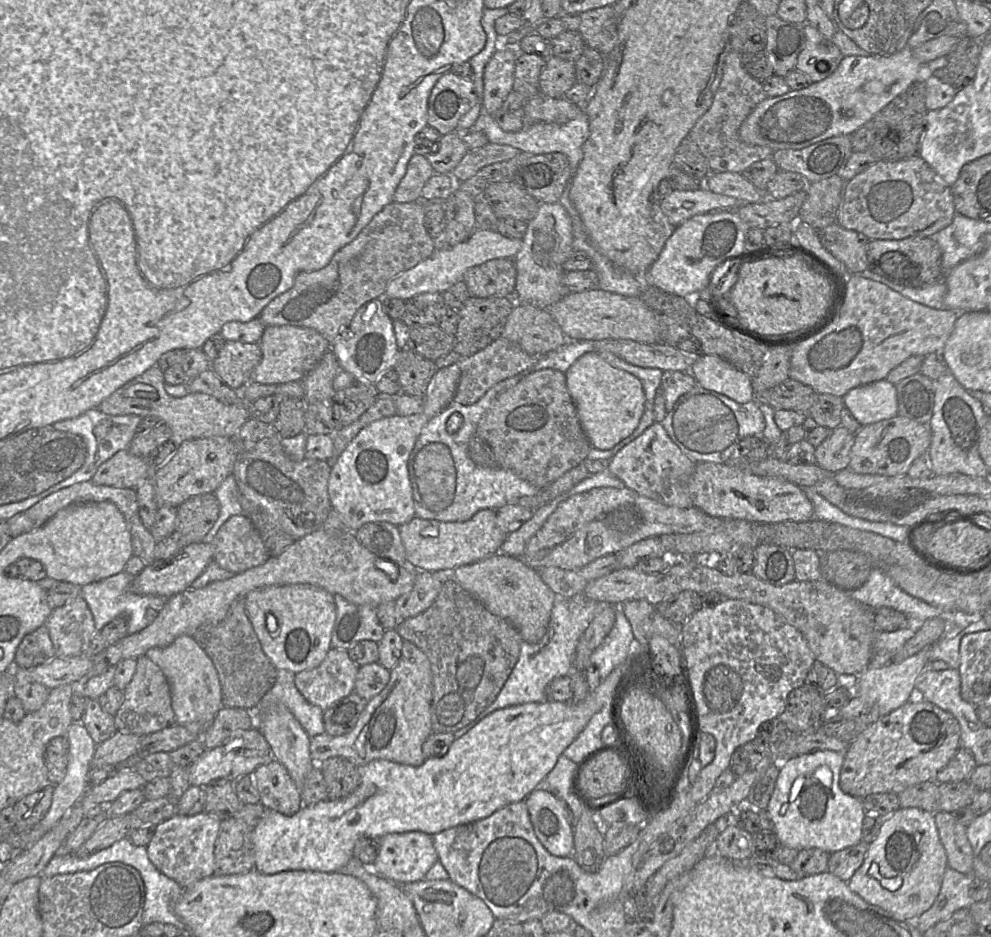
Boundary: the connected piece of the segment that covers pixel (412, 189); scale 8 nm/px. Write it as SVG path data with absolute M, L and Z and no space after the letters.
M414 154L408 162L405 175L395 190L394 201L406 203L422 199L422 189L434 173L427 157Z

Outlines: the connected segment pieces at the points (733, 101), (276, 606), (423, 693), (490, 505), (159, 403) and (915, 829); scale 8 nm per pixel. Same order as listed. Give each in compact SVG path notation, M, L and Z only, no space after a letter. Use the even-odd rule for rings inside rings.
M731 50L723 64L723 74L709 110L701 116L688 134L707 159L711 173L742 173L752 164L773 158L774 150L766 146L748 145L739 137L739 129L754 108L768 96L762 82L754 79L743 67L741 54Z
M313 584L265 586L249 592L245 597L245 610L261 643L265 655L278 670L297 673L318 666L331 648L331 634L336 618L333 594Z
M404 640L397 664L390 670L390 680L385 688L368 701L354 729L342 736L320 734L311 737L310 753L314 762L321 763L332 757L345 757L358 766L372 760L385 759L399 764L420 766L426 760L422 745L432 733L431 704L433 695L433 676L431 664L426 654L415 644Z
M528 368L497 383L472 405L452 401L424 426L408 459L415 516L445 522L464 522L480 510L498 510L521 497L533 496L539 492L539 488L519 478L510 470L477 465L470 458L468 449L469 441L480 419L492 402L529 374ZM456 413L461 416L462 424L455 432L449 432L447 423Z
M153 366L117 389L102 401L97 409L108 415L156 418L171 428L171 441L177 445L197 438L235 437L250 418L249 404L244 400L235 404L225 404L211 395L191 392L184 397L173 397L165 391L165 384L164 370Z
M915 807L899 808L884 817L878 835L869 842L862 865L847 884L849 889L866 903L878 906L899 919L915 920L933 905L940 892L946 868L947 855L939 838L934 813Z

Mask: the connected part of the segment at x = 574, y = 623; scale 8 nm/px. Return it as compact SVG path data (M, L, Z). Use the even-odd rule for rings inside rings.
M578 594L571 598L556 597L545 636L535 644L522 641L518 660L495 701L469 725L452 733L453 738L456 740L462 737L482 719L496 710L521 704L548 701L545 694L547 684L557 677L572 673L579 638L587 629L592 619L608 605L610 603L593 601L583 594Z

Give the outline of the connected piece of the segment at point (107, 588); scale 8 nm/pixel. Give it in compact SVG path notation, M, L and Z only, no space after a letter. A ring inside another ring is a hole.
M125 571L110 576L101 581L92 582L81 587L81 596L86 601L94 619L95 628L101 631L106 624L118 616L126 617L128 620L128 634L135 634L150 625L145 613L150 607L160 612L167 601L166 598L154 595L139 595L129 591L129 586L134 579Z

